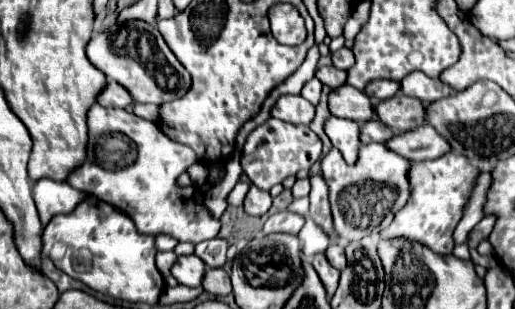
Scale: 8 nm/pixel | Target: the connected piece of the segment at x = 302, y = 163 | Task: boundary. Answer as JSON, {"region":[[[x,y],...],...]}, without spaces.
{"region":[[[270,117],[264,125],[256,127],[248,135],[242,149],[240,165],[242,165],[242,171],[256,187],[270,191],[272,185],[282,183],[286,177],[296,175],[300,169],[310,169],[320,159],[320,155],[322,155],[322,141],[310,127],[290,125]]]}

